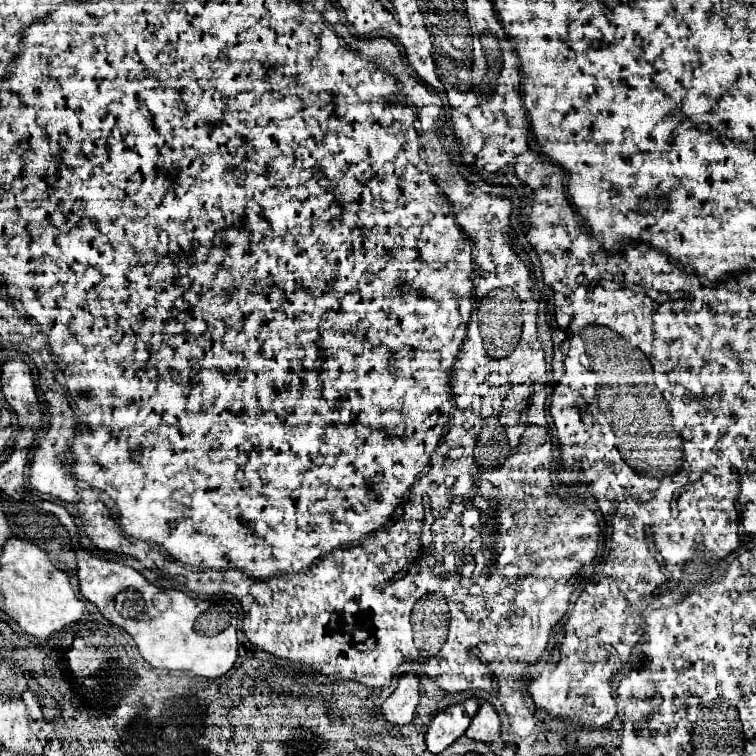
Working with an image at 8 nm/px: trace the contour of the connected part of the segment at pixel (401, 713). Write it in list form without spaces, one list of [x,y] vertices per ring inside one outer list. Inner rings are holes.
[[[409,671],[403,673],[397,681],[397,689],[391,693],[391,697],[383,703],[381,711],[385,719],[393,725],[405,725],[411,723],[417,703],[419,703],[419,675]]]

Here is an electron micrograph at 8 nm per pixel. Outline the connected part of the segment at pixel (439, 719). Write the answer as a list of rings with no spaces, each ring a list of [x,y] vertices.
[[[469,697],[463,703],[437,711],[427,729],[427,749],[431,753],[441,753],[445,747],[449,747],[467,731],[475,709],[479,709],[479,697]]]

